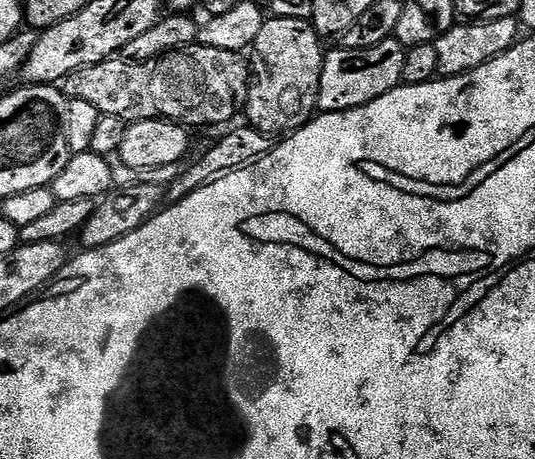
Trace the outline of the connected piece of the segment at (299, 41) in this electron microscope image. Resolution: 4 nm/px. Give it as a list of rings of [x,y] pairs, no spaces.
[[[264,17],[261,32],[257,32],[257,40],[253,40],[249,51],[251,83],[247,86],[245,115],[247,114],[246,121],[252,128],[268,136],[287,136],[311,121],[319,104],[319,85],[325,53],[322,44],[324,45],[321,35],[306,18]]]

